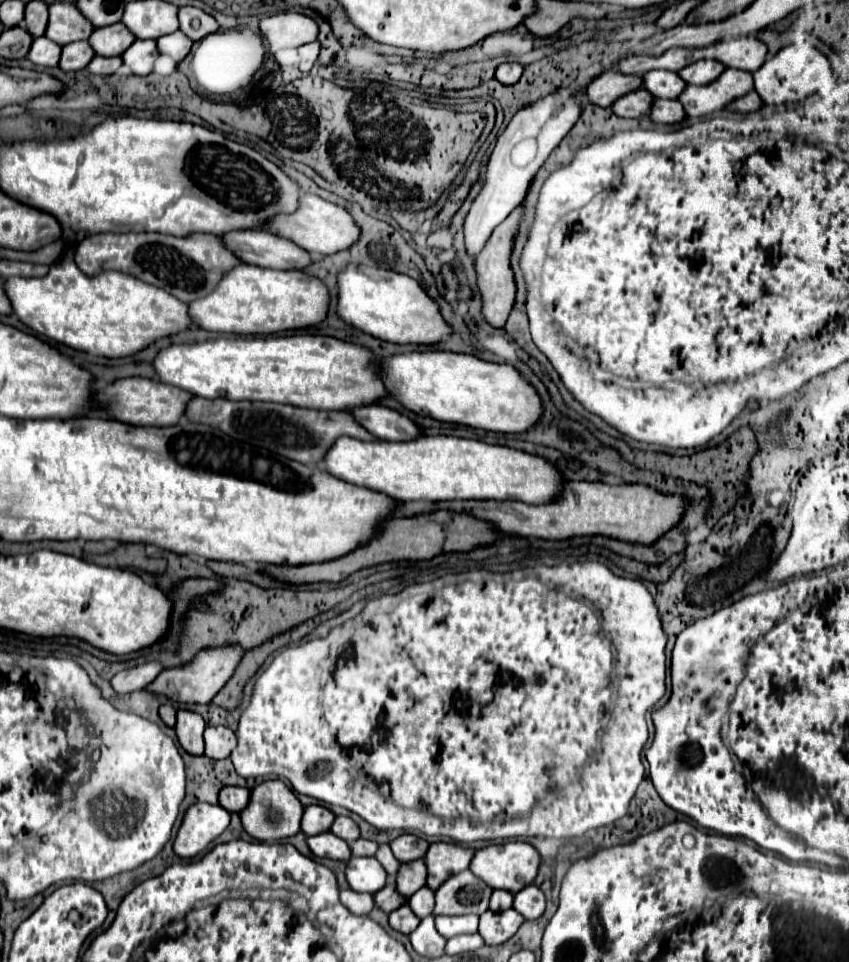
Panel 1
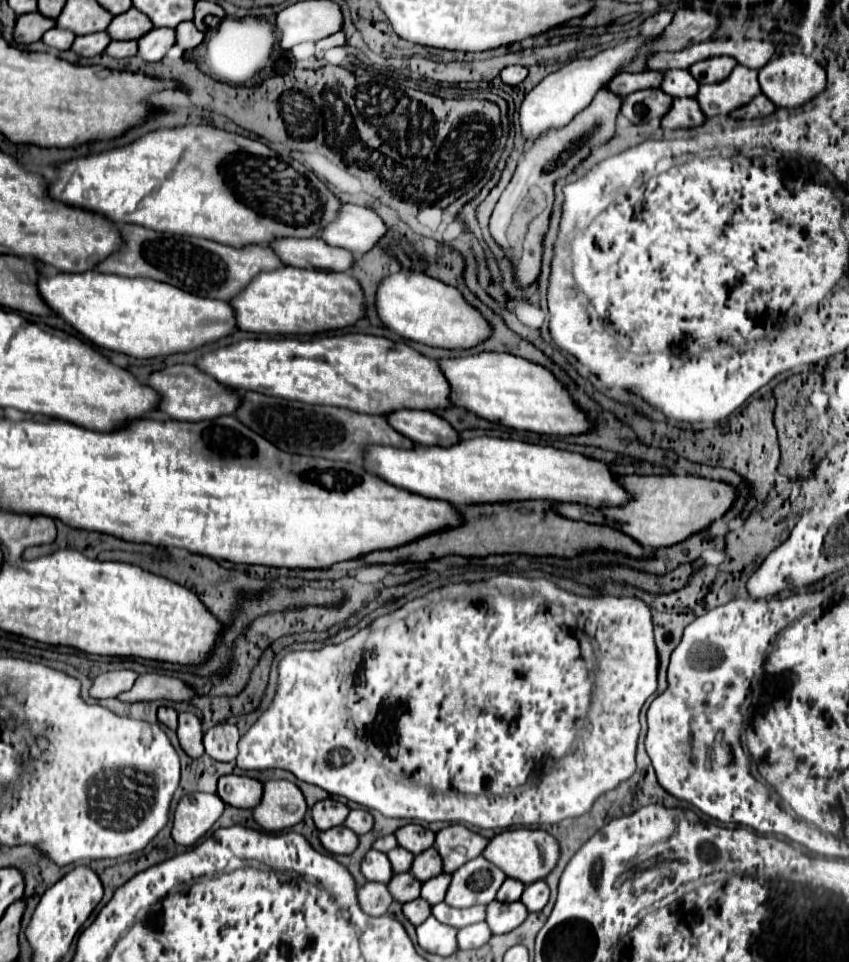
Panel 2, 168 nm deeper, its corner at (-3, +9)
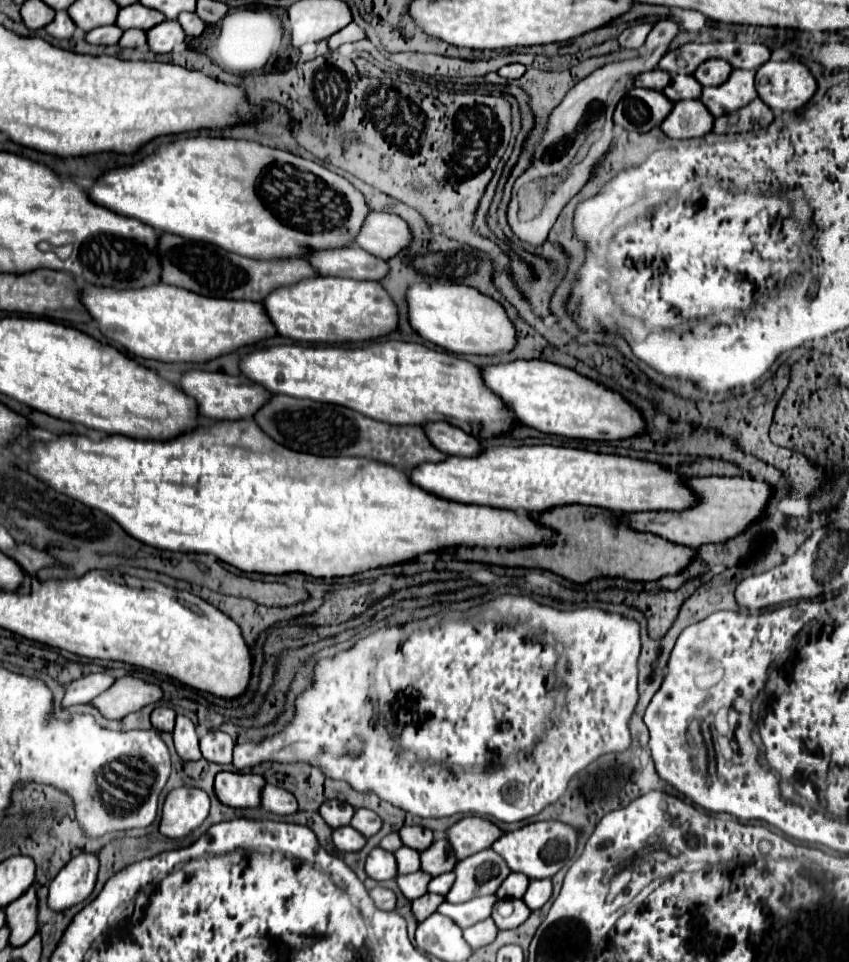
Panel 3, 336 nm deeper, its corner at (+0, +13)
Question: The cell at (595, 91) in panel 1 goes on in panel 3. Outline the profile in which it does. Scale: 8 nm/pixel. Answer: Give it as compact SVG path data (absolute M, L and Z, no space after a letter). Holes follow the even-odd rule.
M653 69L647 73L641 73L639 77L635 77L635 87L645 87L645 89L653 89L653 91L663 91L669 85L671 77L667 71L661 69Z

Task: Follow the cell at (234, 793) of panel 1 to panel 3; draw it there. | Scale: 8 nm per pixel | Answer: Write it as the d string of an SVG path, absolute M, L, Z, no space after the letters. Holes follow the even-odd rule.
M219 773L215 777L215 795L227 807L259 807L265 779L255 773Z

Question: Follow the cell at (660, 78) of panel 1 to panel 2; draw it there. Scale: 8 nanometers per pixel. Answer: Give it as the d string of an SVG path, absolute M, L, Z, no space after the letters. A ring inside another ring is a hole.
M668 69L664 71L660 87L670 97L694 97L698 93L700 83L690 75L688 69Z

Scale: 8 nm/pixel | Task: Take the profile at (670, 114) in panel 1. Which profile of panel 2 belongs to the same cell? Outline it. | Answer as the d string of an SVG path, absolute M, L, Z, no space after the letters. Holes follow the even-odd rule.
M678 97L672 101L670 111L662 117L664 129L678 129L678 127L696 127L704 123L704 115L700 105L694 97Z

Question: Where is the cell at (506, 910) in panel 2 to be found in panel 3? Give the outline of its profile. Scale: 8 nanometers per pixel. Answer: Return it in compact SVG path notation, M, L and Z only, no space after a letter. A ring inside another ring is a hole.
M505 899L497 901L493 909L493 921L499 929L515 929L527 921L531 909L521 899Z

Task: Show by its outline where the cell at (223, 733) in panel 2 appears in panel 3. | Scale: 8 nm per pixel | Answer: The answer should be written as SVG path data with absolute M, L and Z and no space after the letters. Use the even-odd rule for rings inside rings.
M205 733L201 737L201 753L207 761L211 763L231 763L231 755L233 755L233 739L227 733Z

